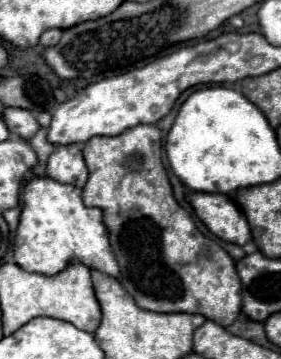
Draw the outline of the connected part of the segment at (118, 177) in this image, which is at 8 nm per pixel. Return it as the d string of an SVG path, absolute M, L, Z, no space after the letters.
M141 124L141 126L135 126L119 136L95 136L91 138L85 146L83 146L83 156L85 156L85 162L87 162L87 168L89 168L89 180L83 188L83 202L87 206L97 206L103 210L105 214L105 224L109 228L109 240L111 240L111 248L117 256L117 262L119 262L119 268L121 268L121 278L119 282L123 284L123 288L135 298L137 306L139 308L145 308L145 310L151 310L151 312L191 312L191 314L201 314L221 326L229 326L241 312L241 280L235 272L235 262L233 258L219 246L219 244L213 244L209 238L205 238L195 222L191 220L189 212L185 208L181 208L177 202L175 202L175 196L173 196L173 188L169 184L169 178L167 178L167 172L163 168L163 162L161 162L161 142L155 142L155 140L161 140L161 130L157 124Z

